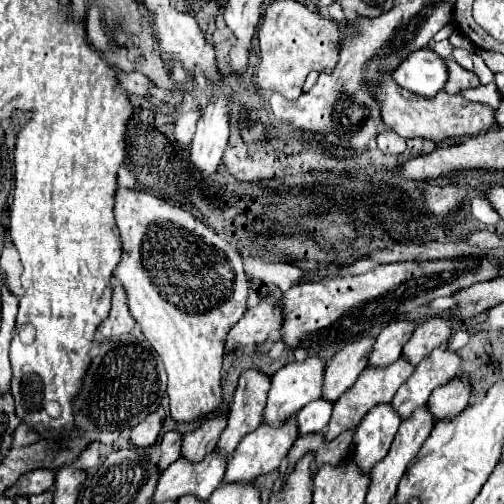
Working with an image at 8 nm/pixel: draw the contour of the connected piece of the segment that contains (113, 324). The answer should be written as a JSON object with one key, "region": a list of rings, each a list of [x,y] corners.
{"region":[[[114,283],[114,305],[110,309],[108,319],[98,327],[98,331],[104,337],[120,337],[124,333],[130,333],[134,329],[136,321],[128,311],[128,299],[126,291],[120,283]]]}

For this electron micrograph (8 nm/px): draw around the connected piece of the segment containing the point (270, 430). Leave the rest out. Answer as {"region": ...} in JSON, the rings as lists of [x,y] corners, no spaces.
{"region":[[[296,417],[288,419],[286,425],[280,425],[280,427],[272,427],[272,425],[266,425],[262,423],[256,431],[248,433],[236,447],[234,455],[230,457],[228,461],[228,469],[226,469],[226,475],[224,475],[224,481],[226,483],[250,483],[254,481],[258,475],[262,473],[270,473],[270,471],[276,471],[282,463],[282,459],[288,455],[292,443],[298,439],[298,431],[296,431]]]}

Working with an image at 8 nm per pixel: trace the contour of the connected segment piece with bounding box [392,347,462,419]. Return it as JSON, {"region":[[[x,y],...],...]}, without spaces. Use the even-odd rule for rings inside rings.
{"region":[[[436,347],[436,351],[432,351],[432,355],[424,357],[418,363],[412,377],[394,395],[392,405],[398,411],[398,415],[402,419],[406,419],[406,417],[410,417],[410,413],[416,407],[426,405],[432,391],[436,387],[448,383],[448,379],[452,379],[460,371],[460,365],[462,365],[462,361],[452,349]]]}

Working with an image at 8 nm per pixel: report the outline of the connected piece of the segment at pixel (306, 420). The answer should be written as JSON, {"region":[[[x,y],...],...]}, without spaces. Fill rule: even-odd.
{"region":[[[316,399],[316,401],[308,403],[308,407],[302,407],[296,415],[300,433],[306,435],[306,433],[322,431],[332,417],[332,407],[334,407],[334,403],[328,403],[326,399]]]}

